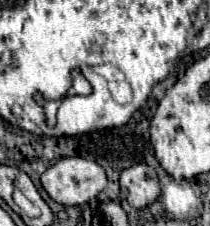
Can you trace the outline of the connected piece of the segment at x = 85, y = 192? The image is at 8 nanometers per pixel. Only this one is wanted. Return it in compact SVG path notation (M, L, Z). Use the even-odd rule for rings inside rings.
M62 158L42 174L48 196L64 206L80 206L96 198L106 188L104 168L86 158Z

